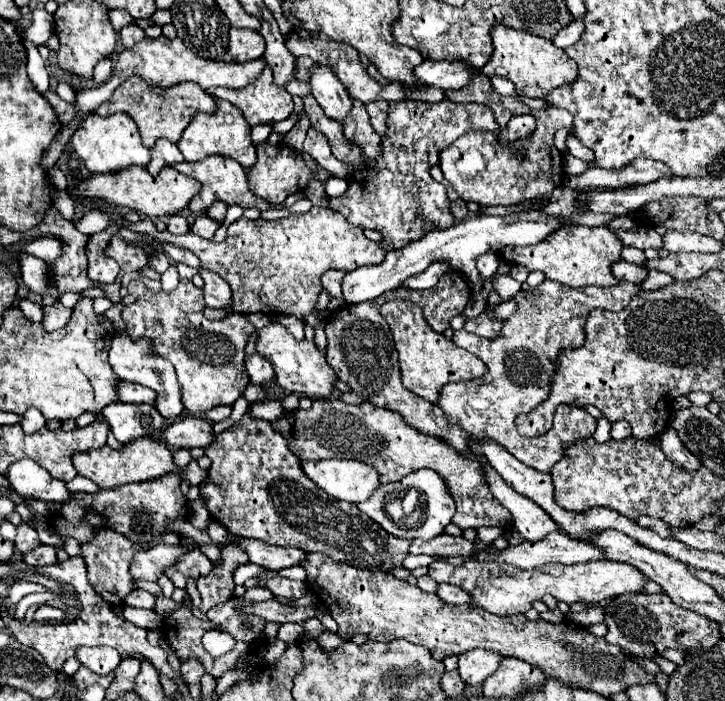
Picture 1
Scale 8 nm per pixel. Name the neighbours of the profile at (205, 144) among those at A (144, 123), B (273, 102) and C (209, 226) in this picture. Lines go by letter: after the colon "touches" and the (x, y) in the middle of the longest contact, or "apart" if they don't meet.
A: touches (196, 113)
B: touches (235, 107)
C: apart

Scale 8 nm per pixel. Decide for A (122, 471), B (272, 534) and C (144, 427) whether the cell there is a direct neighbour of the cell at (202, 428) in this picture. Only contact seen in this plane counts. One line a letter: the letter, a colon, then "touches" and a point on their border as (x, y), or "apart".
A: touches (155, 439)
B: touches (212, 443)
C: touches (159, 430)

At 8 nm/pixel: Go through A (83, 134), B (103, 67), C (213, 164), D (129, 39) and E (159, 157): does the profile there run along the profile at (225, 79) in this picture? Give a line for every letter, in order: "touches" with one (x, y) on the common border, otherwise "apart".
A: touches (77, 126)
B: touches (109, 77)
C: apart
D: touches (136, 43)
E: apart

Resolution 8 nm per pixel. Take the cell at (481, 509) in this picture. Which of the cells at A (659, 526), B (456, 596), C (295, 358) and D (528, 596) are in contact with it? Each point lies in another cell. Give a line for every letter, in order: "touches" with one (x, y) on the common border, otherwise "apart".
A: apart
B: apart
C: touches (322, 398)
D: apart

